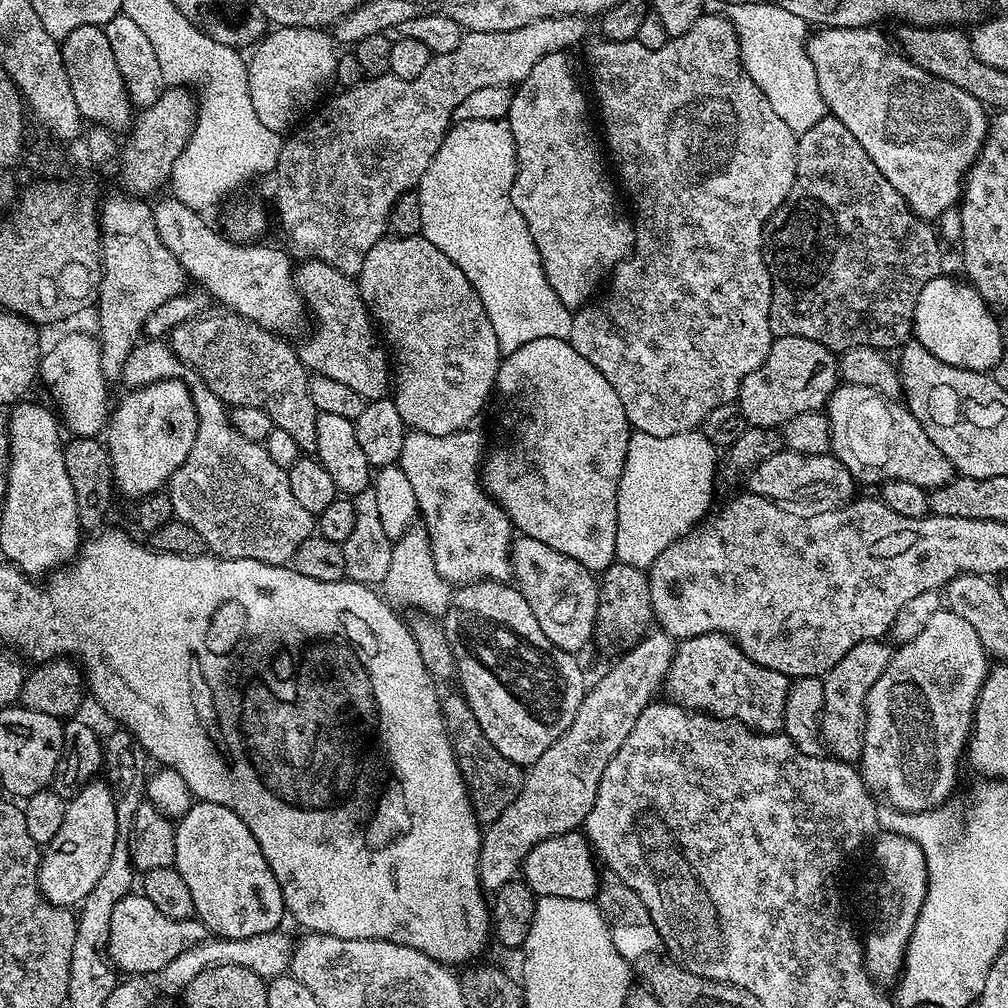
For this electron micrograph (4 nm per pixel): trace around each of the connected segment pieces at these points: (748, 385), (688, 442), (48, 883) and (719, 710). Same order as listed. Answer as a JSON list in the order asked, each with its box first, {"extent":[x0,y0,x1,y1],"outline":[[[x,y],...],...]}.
[{"extent":[738,336,840,428],"outline":[[[777,336],[758,370],[742,378],[738,403],[753,428],[780,428],[794,414],[819,412],[838,387],[840,369],[837,353],[810,338]]]},{"extent":[616,430,718,567],"outline":[[[693,430],[658,438],[654,434],[633,431],[622,478],[618,486],[618,534],[616,535],[616,560],[626,566],[652,567],[652,563],[676,540],[692,531],[709,515],[712,504],[712,483],[718,476],[718,449],[705,438],[703,431]]]},{"extent":[38,783,116,908],"outline":[[[107,783],[88,784],[77,796],[68,800],[66,818],[58,834],[43,845],[38,870],[40,892],[51,904],[60,908],[80,906],[90,890],[105,873],[113,853],[116,836],[115,804]]]},{"extent":[662,632,789,733],"outline":[[[711,632],[677,643],[670,670],[664,676],[662,692],[663,695],[668,695],[665,697],[671,703],[690,708],[693,712],[719,716],[721,720],[737,720],[754,732],[779,733],[784,726],[789,687],[789,677],[778,674],[778,670],[758,666],[758,662],[751,660],[729,636],[723,636],[721,632]]]}]

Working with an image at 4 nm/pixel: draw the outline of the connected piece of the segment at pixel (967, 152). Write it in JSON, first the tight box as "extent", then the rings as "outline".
{"extent":[807,26,990,222],"outline":[[[876,26],[821,27],[807,37],[808,57],[814,66],[814,74],[818,74],[818,88],[822,90],[825,109],[838,117],[842,126],[862,142],[862,150],[870,154],[874,166],[878,166],[886,182],[906,198],[912,211],[923,220],[936,222],[943,212],[951,208],[953,211],[959,205],[968,171],[980,157],[984,139],[988,136],[990,116],[974,94],[966,94],[962,86],[954,86],[954,82],[946,82],[922,70],[922,66],[909,60],[880,30]]]}

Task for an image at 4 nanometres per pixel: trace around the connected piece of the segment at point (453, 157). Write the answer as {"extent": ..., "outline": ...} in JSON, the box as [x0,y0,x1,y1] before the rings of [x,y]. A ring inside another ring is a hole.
{"extent":[418,119,573,354],"outline":[[[507,119],[491,120],[490,122],[462,122],[461,124],[453,123],[452,127],[449,128],[444,136],[442,146],[438,150],[438,154],[434,154],[426,174],[422,174],[418,185],[420,205],[422,206],[422,226],[420,227],[422,235],[432,242],[434,246],[438,246],[438,249],[442,250],[442,253],[446,254],[446,257],[450,258],[451,262],[454,262],[454,266],[458,266],[458,270],[462,270],[462,274],[466,274],[466,278],[474,286],[478,298],[482,298],[482,306],[486,306],[486,314],[490,318],[490,326],[494,326],[494,334],[498,334],[498,346],[501,353],[504,354],[526,346],[526,342],[534,342],[534,338],[562,338],[563,340],[568,340],[572,335],[573,313],[558,298],[558,294],[554,294],[554,290],[544,273],[544,264],[541,262],[538,250],[534,246],[530,230],[526,226],[522,214],[515,212],[512,207],[510,197],[515,177],[516,147],[514,146],[514,138]]]}

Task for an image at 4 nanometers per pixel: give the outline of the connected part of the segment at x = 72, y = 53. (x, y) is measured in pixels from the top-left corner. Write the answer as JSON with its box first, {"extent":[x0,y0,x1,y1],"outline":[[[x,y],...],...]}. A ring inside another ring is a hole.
{"extent":[59,24,134,134],"outline":[[[99,24],[78,26],[78,30],[70,30],[70,34],[59,41],[59,46],[70,91],[74,93],[74,103],[81,117],[108,128],[113,134],[127,133],[134,124],[134,105],[128,99],[122,74],[118,72],[118,62],[114,62],[114,50],[110,50],[110,38],[106,38],[103,27]]]}

